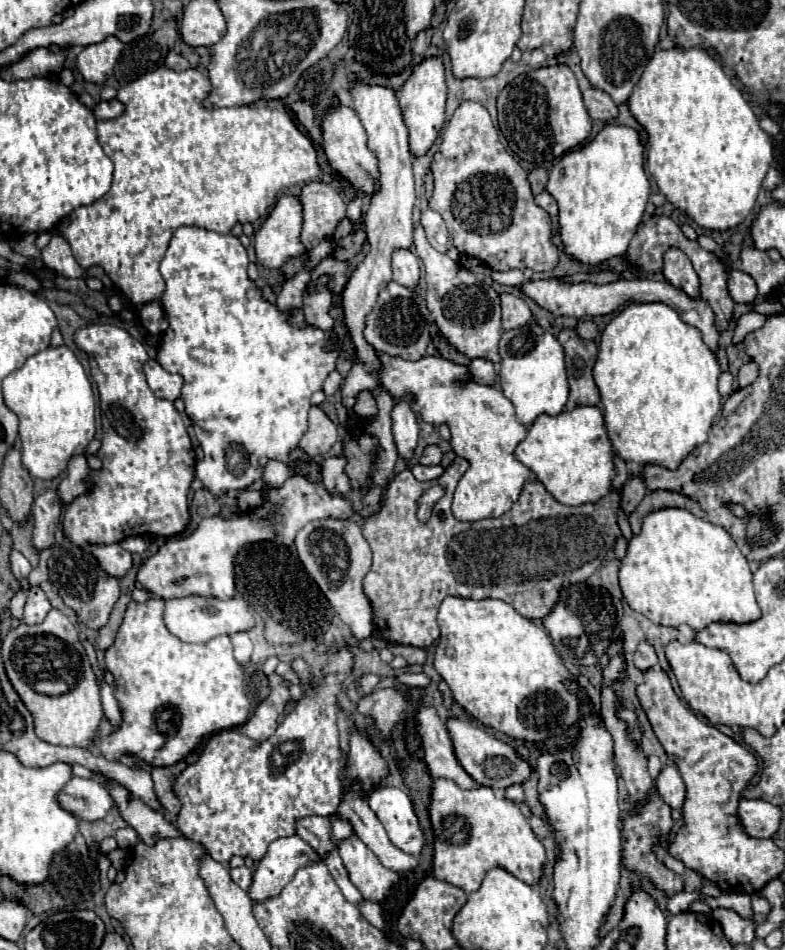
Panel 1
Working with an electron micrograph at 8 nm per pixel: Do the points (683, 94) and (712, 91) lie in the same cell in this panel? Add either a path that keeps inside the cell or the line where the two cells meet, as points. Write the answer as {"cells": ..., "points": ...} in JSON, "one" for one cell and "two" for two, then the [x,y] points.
{"cells":"one","points":[[691,93]]}

